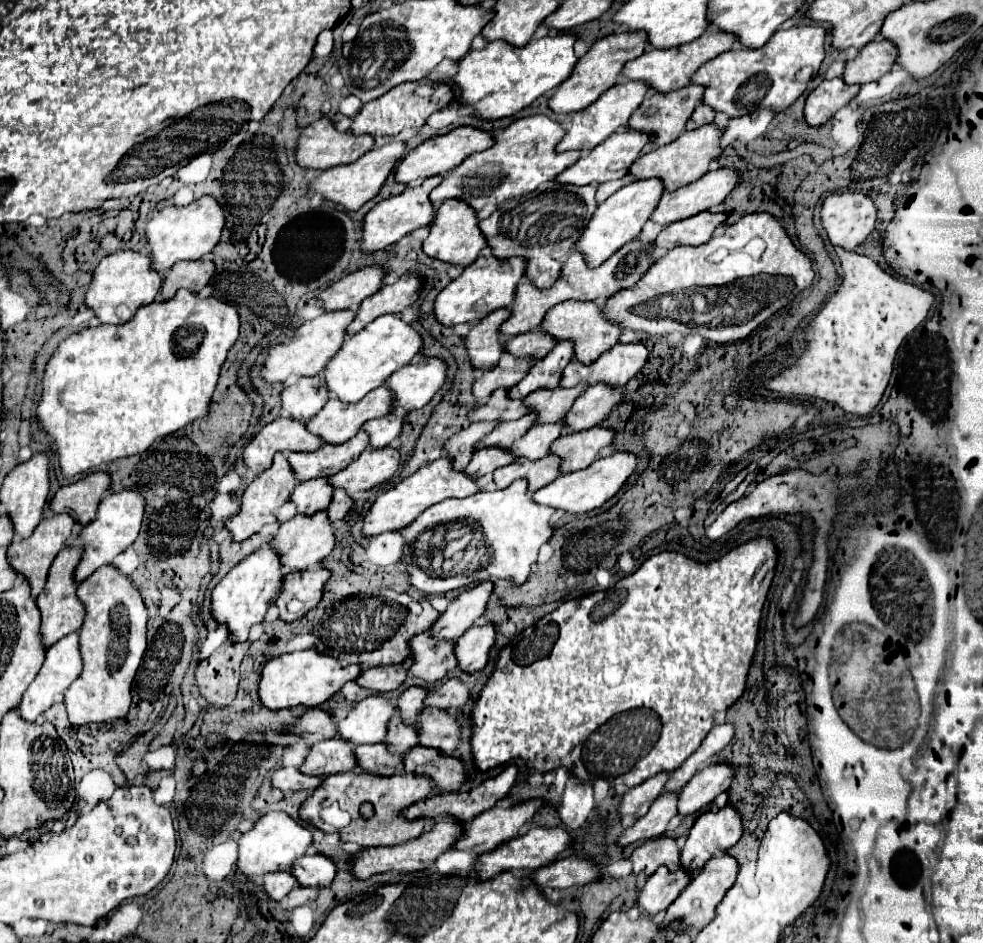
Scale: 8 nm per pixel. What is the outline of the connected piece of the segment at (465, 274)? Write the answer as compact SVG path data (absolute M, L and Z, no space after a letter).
M478 257L468 265L454 281L450 281L434 299L436 321L444 327L454 327L458 323L470 323L476 317L486 317L490 311L510 307L514 301L514 287L524 277L524 259L496 259L496 257Z

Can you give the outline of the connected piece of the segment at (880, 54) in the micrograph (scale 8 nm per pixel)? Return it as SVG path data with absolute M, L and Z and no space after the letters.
M874 39L874 43L864 45L860 53L846 63L842 79L848 85L864 85L876 81L892 69L896 57L898 51L894 51L892 43L886 43L886 39Z

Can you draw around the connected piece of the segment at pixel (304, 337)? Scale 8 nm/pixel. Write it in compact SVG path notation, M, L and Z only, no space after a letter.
M332 311L322 313L320 317L302 323L292 337L282 339L278 345L272 345L268 349L268 355L262 363L260 375L266 383L284 383L290 375L294 377L314 377L322 373L322 367L326 365L326 359L338 351L340 343L346 337L346 327L350 325L350 319L354 319L354 311Z

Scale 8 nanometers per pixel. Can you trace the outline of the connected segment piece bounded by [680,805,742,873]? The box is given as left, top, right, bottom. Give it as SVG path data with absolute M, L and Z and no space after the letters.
M726 805L718 813L702 813L690 829L690 837L680 851L682 869L688 873L700 871L718 849L730 849L736 845L740 835L742 821L734 807Z

